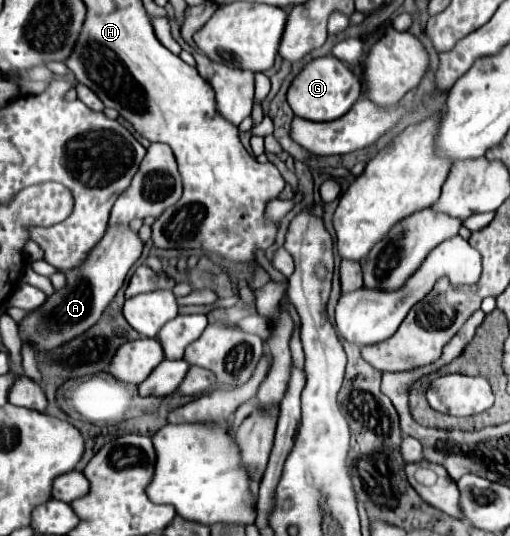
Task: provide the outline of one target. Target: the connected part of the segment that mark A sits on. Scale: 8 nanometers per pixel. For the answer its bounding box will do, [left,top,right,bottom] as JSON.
[20,224,144,350]

